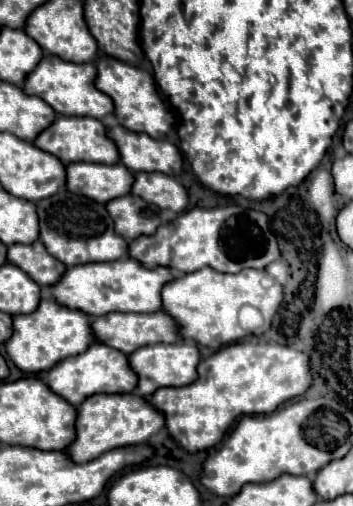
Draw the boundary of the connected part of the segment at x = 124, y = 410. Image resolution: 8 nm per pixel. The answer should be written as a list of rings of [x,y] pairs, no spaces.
[[[95,394],[95,396],[89,396],[77,408],[75,440],[65,452],[71,456],[75,464],[89,462],[109,450],[143,444],[163,426],[165,426],[163,414],[155,410],[145,398],[137,398],[131,394]]]

